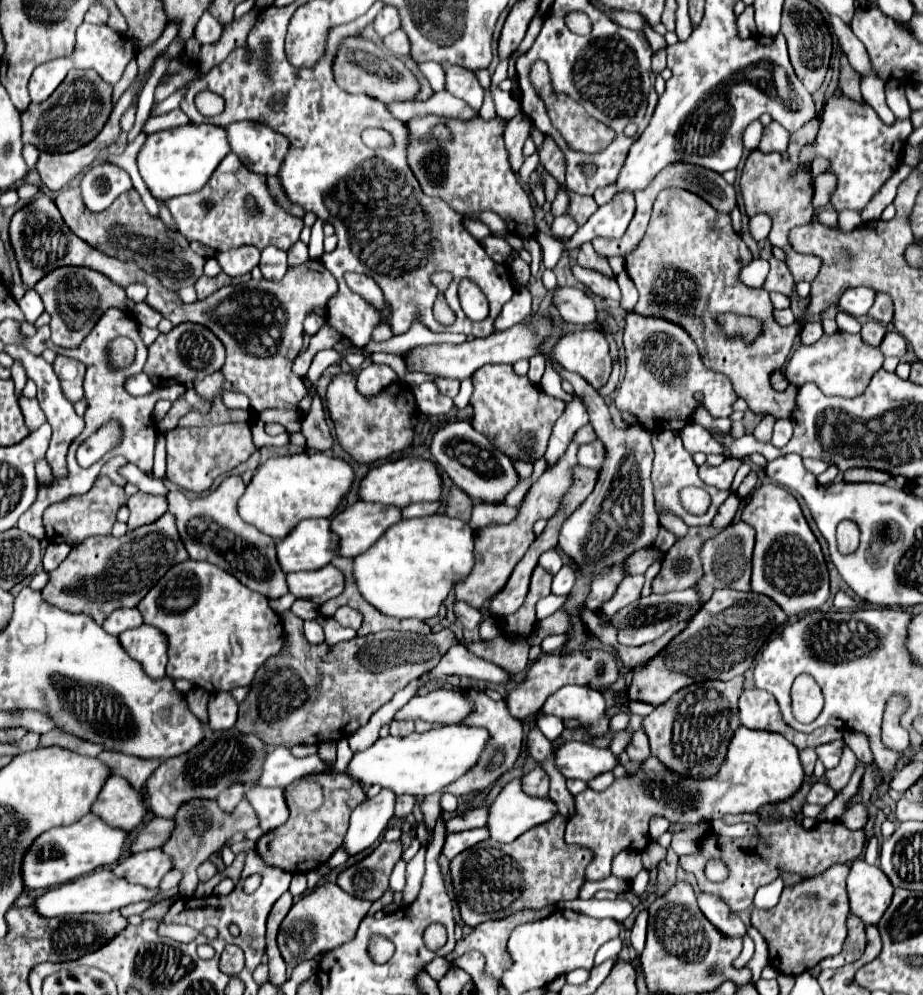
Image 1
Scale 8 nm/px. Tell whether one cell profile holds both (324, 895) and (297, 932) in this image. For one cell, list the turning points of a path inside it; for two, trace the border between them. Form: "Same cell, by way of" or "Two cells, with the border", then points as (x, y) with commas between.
Same cell, by way of (308, 914)

